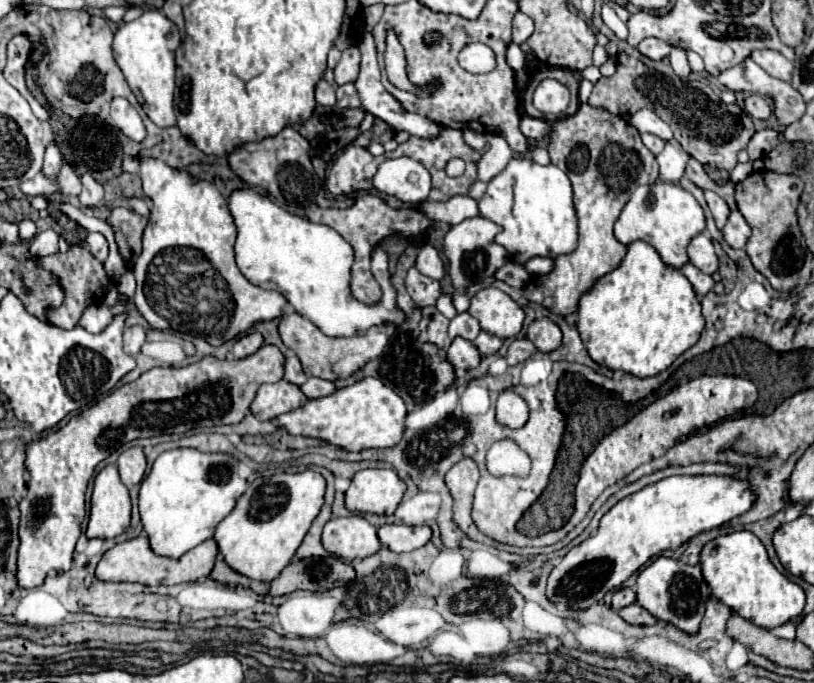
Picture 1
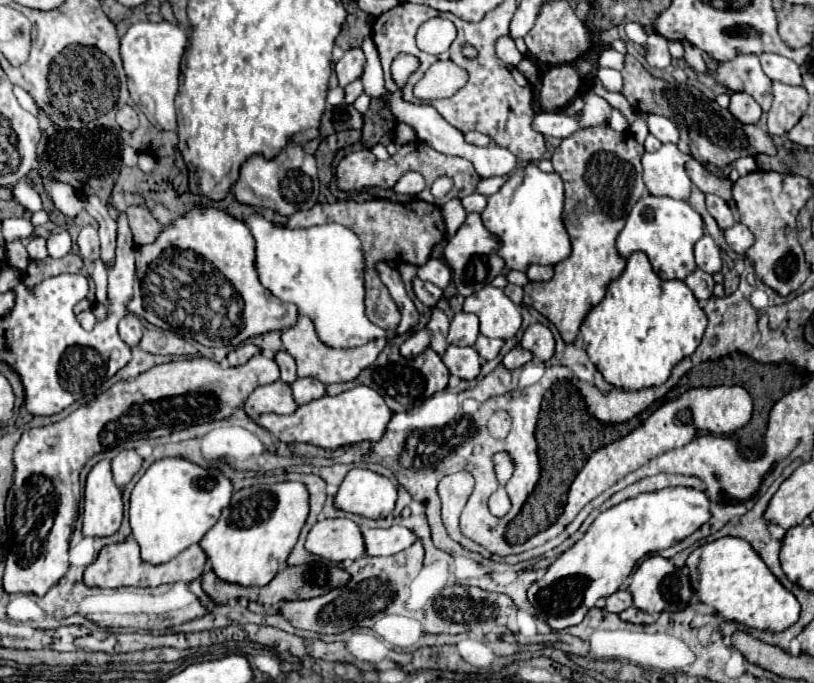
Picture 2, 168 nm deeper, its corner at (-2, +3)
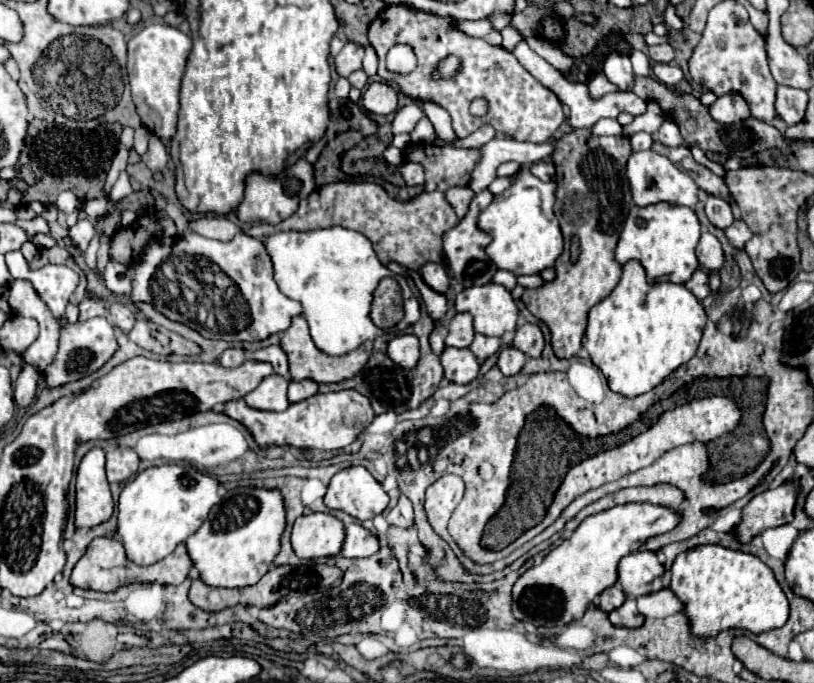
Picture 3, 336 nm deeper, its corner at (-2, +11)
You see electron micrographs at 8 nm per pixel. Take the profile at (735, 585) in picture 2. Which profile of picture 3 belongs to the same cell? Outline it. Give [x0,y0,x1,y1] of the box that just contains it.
[670,545,788,637]

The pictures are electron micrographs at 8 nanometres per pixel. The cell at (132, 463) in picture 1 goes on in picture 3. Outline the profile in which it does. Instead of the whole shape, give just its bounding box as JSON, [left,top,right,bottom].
[106,447,138,483]

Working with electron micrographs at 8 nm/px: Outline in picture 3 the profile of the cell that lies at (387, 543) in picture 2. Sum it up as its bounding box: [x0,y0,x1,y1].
[340,523,380,559]

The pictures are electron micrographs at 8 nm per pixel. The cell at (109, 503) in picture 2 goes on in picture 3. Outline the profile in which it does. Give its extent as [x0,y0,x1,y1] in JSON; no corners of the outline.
[76,449,114,527]

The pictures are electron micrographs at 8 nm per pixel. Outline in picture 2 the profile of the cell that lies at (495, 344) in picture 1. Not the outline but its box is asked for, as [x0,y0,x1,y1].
[474,335,504,359]

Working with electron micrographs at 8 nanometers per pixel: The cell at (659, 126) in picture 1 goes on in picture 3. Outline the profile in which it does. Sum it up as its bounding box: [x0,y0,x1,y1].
[656,117,682,147]

